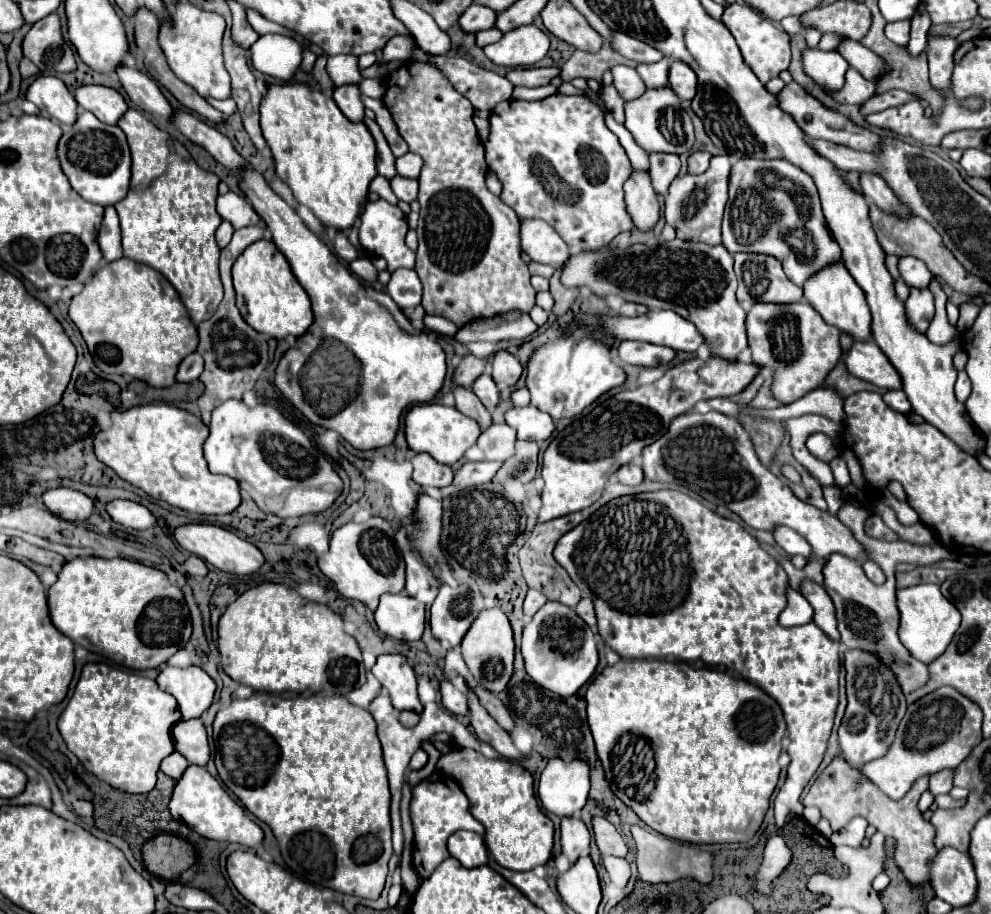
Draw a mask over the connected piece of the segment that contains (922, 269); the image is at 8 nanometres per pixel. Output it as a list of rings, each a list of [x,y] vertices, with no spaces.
[[[902,257],[900,263],[898,263],[898,269],[900,269],[900,275],[904,277],[908,287],[928,289],[930,281],[934,279],[934,275],[926,267],[926,263],[916,259],[916,257]]]

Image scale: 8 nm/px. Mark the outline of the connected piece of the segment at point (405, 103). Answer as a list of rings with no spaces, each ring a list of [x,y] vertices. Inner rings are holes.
[[[406,61],[388,75],[382,101],[392,113],[392,119],[410,151],[424,159],[424,167],[418,177],[420,219],[416,227],[416,273],[424,285],[424,311],[446,317],[458,327],[472,319],[494,317],[514,309],[528,313],[534,307],[536,291],[530,285],[528,265],[520,259],[520,221],[518,215],[486,187],[484,175],[488,167],[484,161],[484,145],[478,139],[476,125],[472,121],[472,103],[452,87],[448,77],[436,65],[420,61]]]

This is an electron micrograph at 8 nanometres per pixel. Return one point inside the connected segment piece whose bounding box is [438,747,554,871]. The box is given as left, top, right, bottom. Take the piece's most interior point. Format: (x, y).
(518, 835)

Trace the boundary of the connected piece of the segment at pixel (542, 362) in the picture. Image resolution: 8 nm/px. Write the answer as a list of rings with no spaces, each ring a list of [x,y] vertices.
[[[558,339],[556,343],[538,349],[528,363],[526,387],[532,395],[532,405],[548,413],[554,421],[562,417],[576,417],[594,403],[602,393],[620,387],[626,373],[612,363],[610,347],[596,339]]]

